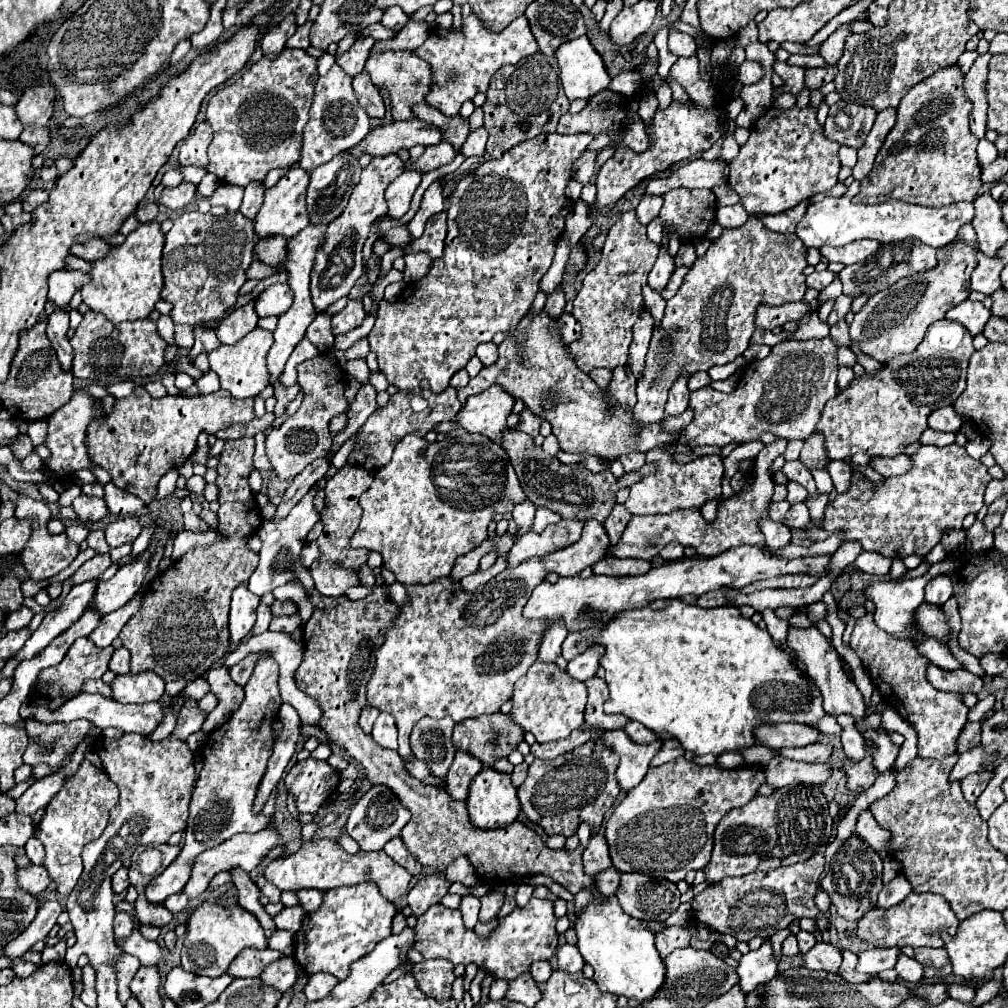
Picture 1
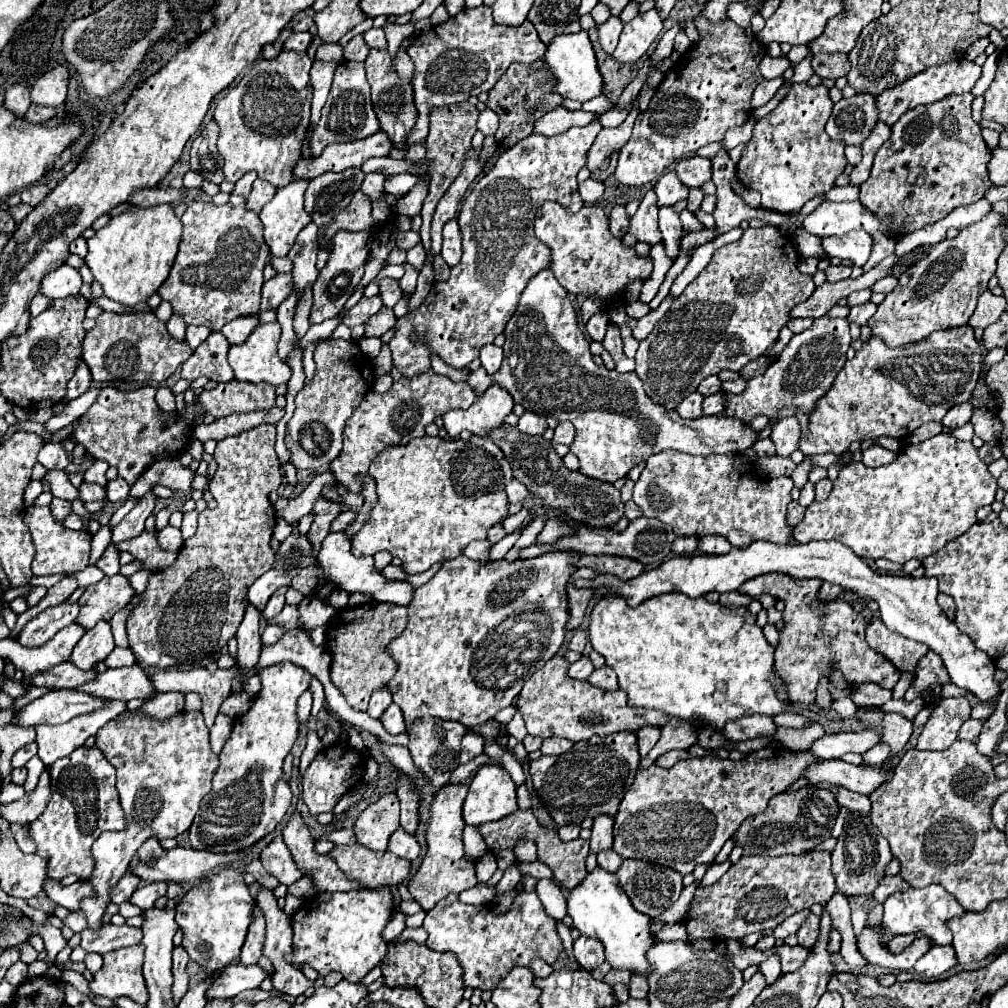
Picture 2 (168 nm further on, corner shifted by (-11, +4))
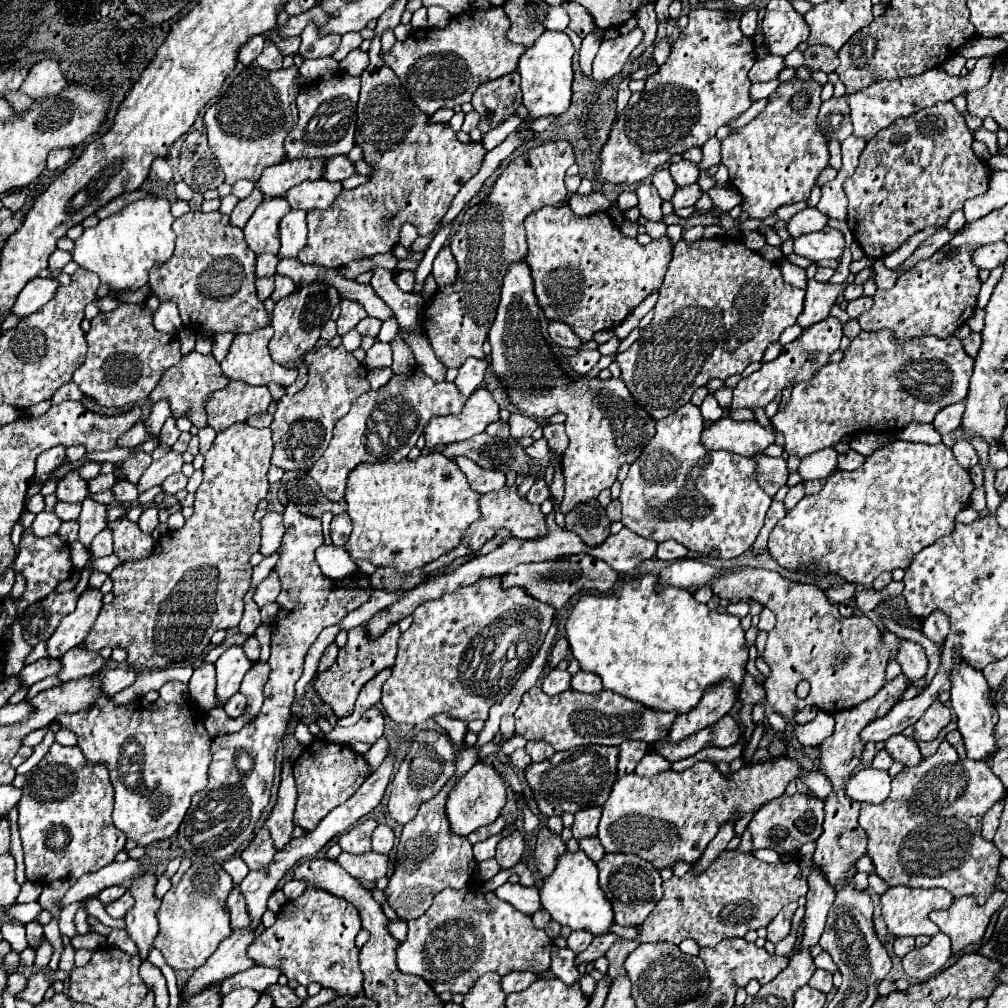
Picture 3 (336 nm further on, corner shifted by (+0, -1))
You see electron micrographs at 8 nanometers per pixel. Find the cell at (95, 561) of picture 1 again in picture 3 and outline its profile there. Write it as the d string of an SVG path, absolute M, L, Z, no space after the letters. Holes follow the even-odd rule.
M240 422L240 424L234 424L222 432L216 434L216 440L212 444L212 448L204 454L204 480L200 484L200 488L196 490L196 498L194 498L194 514L190 518L186 518L184 526L178 528L178 530L170 530L166 532L164 536L160 536L160 540L156 542L154 546L154 552L152 556L148 556L146 560L132 560L132 562L124 562L122 566L118 566L110 578L112 578L112 594L114 594L114 600L110 604L106 604L102 608L102 612L98 614L98 620L94 622L94 626L90 628L88 636L86 636L86 642L84 642L84 648L86 650L94 650L94 652L100 652L102 648L110 646L110 648L124 648L128 652L128 664L134 668L134 670L142 670L142 668L148 668L148 670L154 670L154 668L168 668L170 664L178 664L182 660L192 660L192 658L198 658L206 652L208 644L210 644L210 638L216 630L228 630L228 628L234 628L238 626L240 618L242 618L242 608L244 608L244 594L248 592L250 588L250 576L252 576L252 566L248 564L250 556L258 552L260 548L260 522L254 518L254 512L256 512L256 504L266 498L268 494L268 468L270 468L270 456L272 456L272 434L270 434L270 428L252 428L248 426L246 422Z

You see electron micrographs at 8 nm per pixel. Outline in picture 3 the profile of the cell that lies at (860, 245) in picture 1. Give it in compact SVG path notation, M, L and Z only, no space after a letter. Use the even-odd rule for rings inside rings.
M824 228L822 232L794 238L794 252L812 262L824 258L840 258L844 252L844 236L836 228Z

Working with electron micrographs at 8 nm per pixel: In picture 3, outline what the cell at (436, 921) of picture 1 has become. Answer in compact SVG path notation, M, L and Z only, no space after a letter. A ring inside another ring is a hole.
M466 884L462 890L448 888L438 892L432 908L408 922L406 940L398 944L396 966L404 974L424 978L436 994L466 994L478 976L486 972L500 976L516 970L546 972L550 968L550 950L552 940L544 930L534 926L530 916L496 898L494 892L482 892L478 884Z

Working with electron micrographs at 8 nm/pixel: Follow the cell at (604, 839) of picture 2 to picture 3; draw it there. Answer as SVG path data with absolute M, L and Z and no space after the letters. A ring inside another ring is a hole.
M584 808L582 812L576 812L572 826L574 838L580 840L584 836L596 836L598 820L600 820L600 808Z

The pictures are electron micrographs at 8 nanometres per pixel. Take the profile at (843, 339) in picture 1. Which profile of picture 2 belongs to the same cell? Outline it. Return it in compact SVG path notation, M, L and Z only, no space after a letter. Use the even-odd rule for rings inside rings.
M873 303L857 305L857 307L853 307L853 309L849 311L847 321L849 321L849 323L857 323L857 325L865 325L867 319L869 319L875 311L877 311L877 305L873 305Z

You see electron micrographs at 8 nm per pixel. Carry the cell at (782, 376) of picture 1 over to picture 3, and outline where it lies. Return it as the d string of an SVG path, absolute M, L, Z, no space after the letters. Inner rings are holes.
M828 316L826 320L814 324L812 328L806 328L802 336L782 348L782 354L772 360L772 362L762 362L762 368L754 372L748 378L742 378L738 386L734 388L734 400L732 400L732 410L734 408L756 408L756 406L766 406L774 396L786 388L788 384L798 384L802 380L810 380L818 368L828 364L830 354L840 348L842 340L842 324L838 318Z

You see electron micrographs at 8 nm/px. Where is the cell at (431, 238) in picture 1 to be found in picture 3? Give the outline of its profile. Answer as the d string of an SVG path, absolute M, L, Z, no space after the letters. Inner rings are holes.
M442 248L440 254L436 256L434 268L432 268L432 276L434 276L436 284L438 284L438 288L454 284L456 274L458 274L458 266L456 266L456 260L454 260L450 248Z

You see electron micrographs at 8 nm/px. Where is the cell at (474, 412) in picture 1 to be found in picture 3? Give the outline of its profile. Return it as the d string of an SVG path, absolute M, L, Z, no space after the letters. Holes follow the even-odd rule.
M478 388L464 404L462 412L456 416L438 416L430 420L424 430L424 440L428 448L438 444L452 444L460 440L468 440L492 422L498 420L498 404L486 388Z

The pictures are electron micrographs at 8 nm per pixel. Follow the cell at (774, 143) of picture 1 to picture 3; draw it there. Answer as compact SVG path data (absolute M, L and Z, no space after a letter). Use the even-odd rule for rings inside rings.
M792 78L768 96L766 108L746 126L734 130L722 140L722 164L730 172L730 184L742 194L742 210L752 218L768 218L780 206L802 202L810 196L816 176L828 166L828 140L816 126L822 86L808 80ZM808 90L810 104L804 110L792 110L792 94Z

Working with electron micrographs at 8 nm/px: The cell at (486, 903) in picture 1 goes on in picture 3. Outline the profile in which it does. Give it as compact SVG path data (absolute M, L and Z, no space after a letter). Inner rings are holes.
M512 830L496 846L496 860L506 870L506 868L512 868L512 866L516 866L520 862L522 852L524 852L524 838L522 838L522 834L518 830Z

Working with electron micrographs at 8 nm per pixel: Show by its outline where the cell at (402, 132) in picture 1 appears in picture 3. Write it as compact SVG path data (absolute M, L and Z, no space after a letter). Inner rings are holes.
M324 158L282 160L282 164L274 164L262 172L256 188L268 198L284 196L294 184L300 184L304 180L318 180L322 176L322 170Z

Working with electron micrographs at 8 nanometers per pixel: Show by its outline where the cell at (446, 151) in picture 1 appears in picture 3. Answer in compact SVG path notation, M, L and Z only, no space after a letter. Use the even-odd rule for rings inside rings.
M332 156L332 158L326 158L326 168L322 172L322 178L324 180L330 180L330 182L342 182L350 176L354 176L354 166L352 162L346 158L346 156Z

